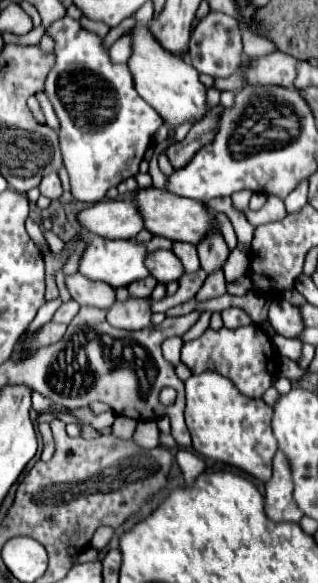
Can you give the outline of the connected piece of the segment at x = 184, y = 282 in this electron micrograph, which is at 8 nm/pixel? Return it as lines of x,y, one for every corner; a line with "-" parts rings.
199,268
193,274
181,276
177,292
167,296
167,298
163,298
163,300
159,300
159,302
153,302
153,312
167,312
173,306
179,306
179,304
185,304
185,302
193,300
195,294
199,292
201,284
205,282
205,278
207,278
207,272
203,268

